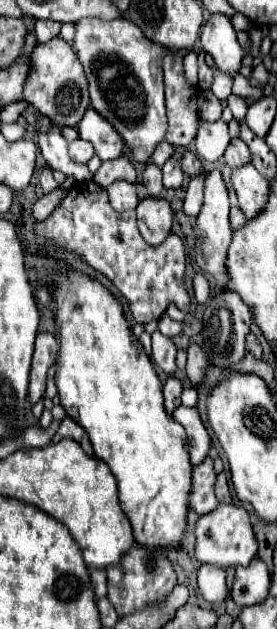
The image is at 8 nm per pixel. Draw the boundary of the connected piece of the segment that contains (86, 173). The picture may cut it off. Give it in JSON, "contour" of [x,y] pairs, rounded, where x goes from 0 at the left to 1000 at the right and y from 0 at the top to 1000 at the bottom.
{"contour":[[[184,192],[184,208],[177,211],[148,211],[141,208],[141,224],[134,224],[148,246],[162,250],[170,262],[191,269],[227,272],[235,280],[256,280],[282,289],[329,288],[336,277],[314,269],[314,262],[300,259],[271,259],[249,243],[242,243],[242,224],[220,215],[220,202],[199,199]]]}

